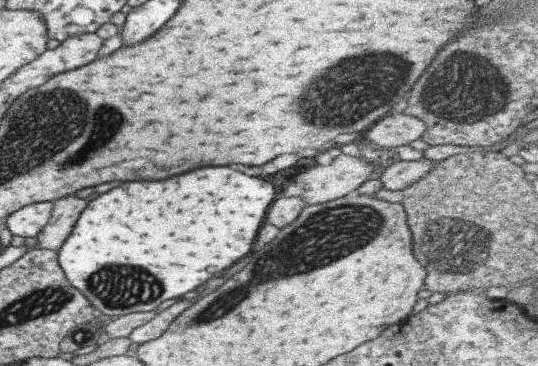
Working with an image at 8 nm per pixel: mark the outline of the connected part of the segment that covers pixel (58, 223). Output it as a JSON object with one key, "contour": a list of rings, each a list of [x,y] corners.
{"contour":[[[62,196],[54,201],[50,218],[46,225],[36,235],[36,249],[57,251],[66,236],[70,234],[78,214],[86,206],[84,200],[78,200],[74,196]]]}

